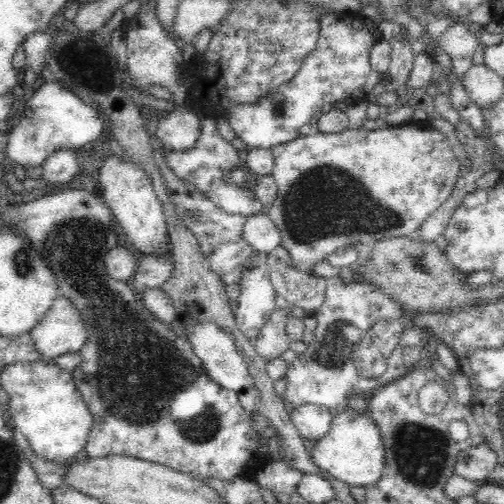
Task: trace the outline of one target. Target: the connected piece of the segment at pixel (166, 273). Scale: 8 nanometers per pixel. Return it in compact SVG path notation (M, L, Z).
M144 255L138 261L133 289L138 294L152 290L152 288L162 289L164 282L172 276L172 272L174 272L174 264L171 257Z

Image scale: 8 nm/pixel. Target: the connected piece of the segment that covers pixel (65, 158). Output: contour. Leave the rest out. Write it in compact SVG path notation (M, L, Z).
M72 148L60 149L48 156L40 166L42 177L49 188L58 189L62 184L70 182L79 173L77 155Z

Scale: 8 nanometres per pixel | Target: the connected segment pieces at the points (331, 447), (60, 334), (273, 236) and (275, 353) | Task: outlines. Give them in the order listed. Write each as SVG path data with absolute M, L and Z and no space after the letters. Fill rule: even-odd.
M370 403L368 404L368 409L366 409L363 413L360 413L350 407L346 407L344 410L340 411L338 414L333 415L330 425L330 430L322 437L320 440L317 440L316 445L309 451L310 455L312 455L312 458L314 459L314 463L322 469L322 471L328 472L330 476L332 476L332 481L335 483L338 482L345 482L350 487L365 487L365 486L373 486L374 484L377 484L378 480L380 480L383 470L384 470L384 441L382 440L382 435L380 435L380 431L378 431L378 425L374 423L374 419L372 419L372 413L369 409Z
M62 295L53 300L48 312L29 333L38 355L51 361L67 353L79 352L88 340L81 313Z
M263 213L248 216L243 226L243 236L254 252L269 255L281 246L281 233L271 219Z
M278 308L272 312L267 323L261 328L258 336L252 340L256 353L266 363L280 357L289 349L289 339L286 332L286 321L289 313L285 308Z

